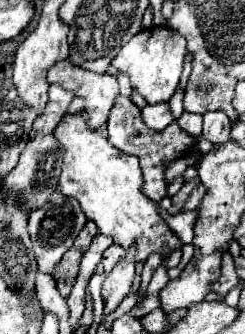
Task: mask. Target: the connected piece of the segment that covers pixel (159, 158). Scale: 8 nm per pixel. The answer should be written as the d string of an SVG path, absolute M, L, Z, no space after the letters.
M119 96L117 104L113 106L111 110L111 116L109 116L109 122L107 122L107 130L109 130L109 142L113 146L117 146L119 150L127 152L127 154L133 154L139 158L141 162L141 170L143 170L143 176L145 176L145 186L143 186L143 192L155 200L155 202L161 202L165 196L167 196L167 180L165 180L165 170L171 162L179 160L181 156L187 156L191 146L197 142L191 134L178 128L177 123L171 123L165 130L161 132L155 132L155 130L149 130L145 126L145 122L141 120L141 112L139 108L131 102L131 98L125 98L125 96Z

